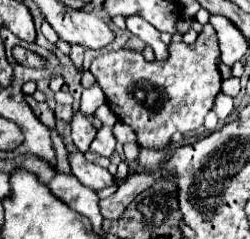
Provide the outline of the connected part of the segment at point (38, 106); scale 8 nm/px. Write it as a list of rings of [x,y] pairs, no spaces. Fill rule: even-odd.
[[[27,95],[25,99],[27,99],[29,107],[33,109],[35,117],[37,117],[43,125],[47,125],[49,129],[53,129],[53,127],[55,127],[55,115],[53,115],[53,111],[49,109],[49,105],[47,105],[47,103],[39,103],[39,101],[35,101],[33,95]]]

